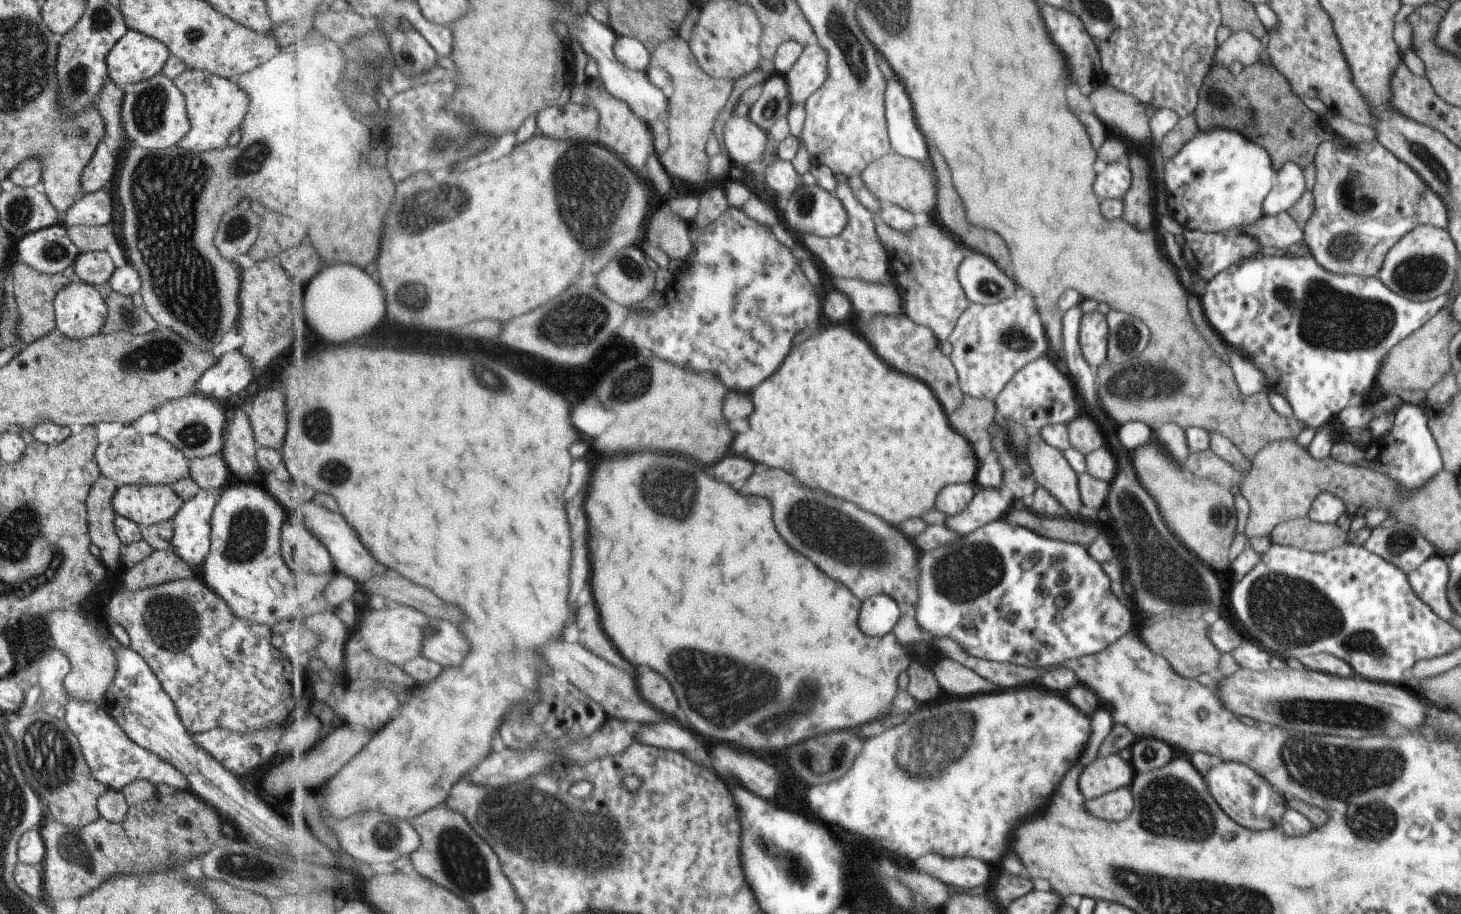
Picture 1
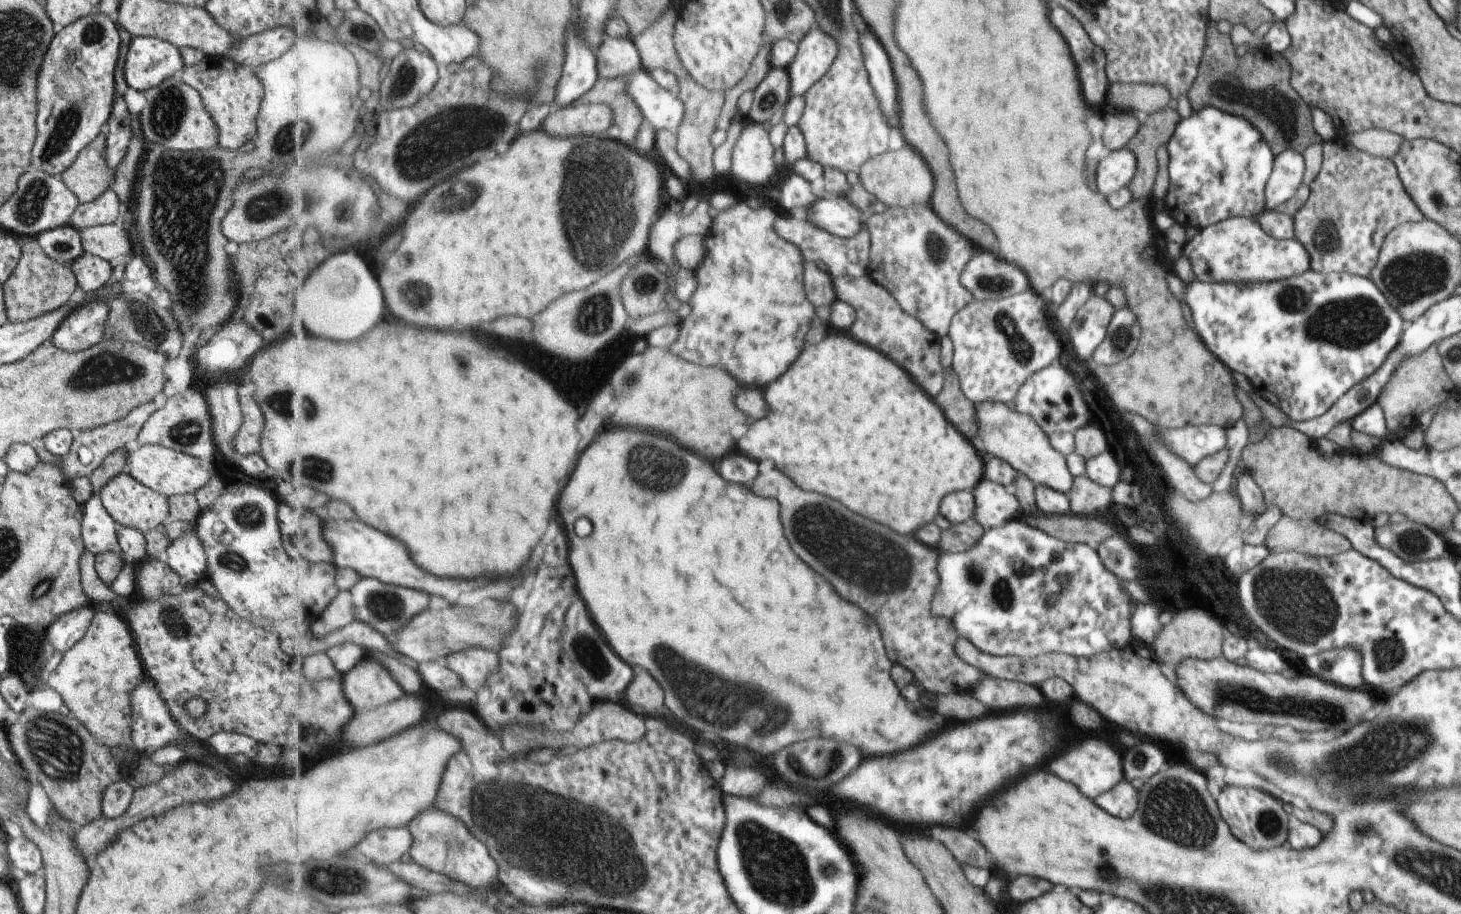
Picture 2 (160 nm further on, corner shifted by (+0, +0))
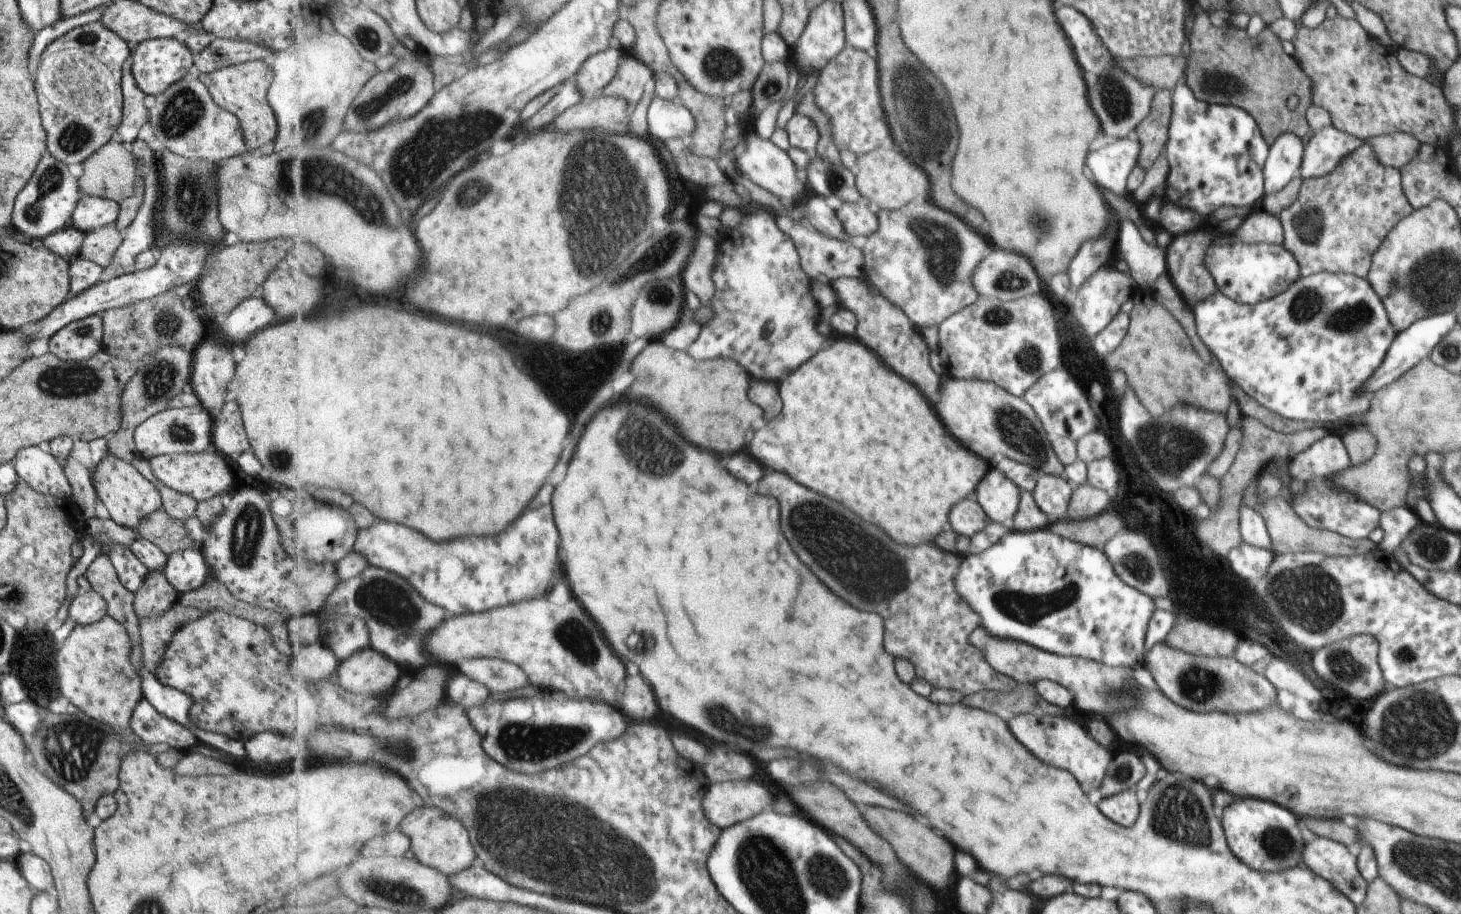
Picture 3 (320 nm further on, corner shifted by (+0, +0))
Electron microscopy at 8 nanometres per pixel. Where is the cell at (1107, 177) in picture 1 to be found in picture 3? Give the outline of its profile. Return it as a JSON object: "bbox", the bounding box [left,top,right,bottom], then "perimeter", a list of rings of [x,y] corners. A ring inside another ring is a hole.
{"bbox":[1088,134,1140,195],"perimeter":[[[1129,134],[1088,154],[1089,172],[1095,184],[1116,195],[1124,195],[1126,178],[1138,162],[1140,144]]]}

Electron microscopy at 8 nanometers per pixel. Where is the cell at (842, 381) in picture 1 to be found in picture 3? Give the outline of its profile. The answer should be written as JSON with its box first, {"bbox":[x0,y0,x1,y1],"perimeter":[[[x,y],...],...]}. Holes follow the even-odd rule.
{"bbox":[749,338,987,544],"perimeter":[[[843,338],[833,342],[833,346],[821,350],[821,354],[817,354],[817,358],[809,360],[805,366],[801,366],[801,370],[793,372],[783,384],[781,384],[781,396],[785,400],[785,410],[779,414],[777,420],[769,422],[763,434],[763,430],[759,434],[755,434],[755,440],[750,442],[749,450],[751,454],[761,460],[765,466],[769,468],[777,468],[777,470],[785,470],[789,476],[797,478],[797,482],[813,488],[837,502],[841,502],[843,506],[849,506],[849,510],[853,510],[855,514],[861,514],[861,518],[865,518],[867,522],[879,526],[881,530],[885,530],[889,536],[893,536],[893,540],[901,542],[901,544],[935,544],[935,540],[941,533],[945,532],[945,526],[951,528],[951,508],[957,506],[957,504],[964,499],[969,498],[975,492],[976,486],[985,474],[987,470],[987,464],[985,460],[977,458],[975,453],[965,450],[957,438],[953,438],[947,428],[943,426],[943,422],[939,420],[939,416],[935,414],[935,410],[931,408],[931,404],[927,402],[927,398],[915,388],[913,390],[913,383],[909,380],[905,380],[903,376],[899,376],[897,372],[893,372],[889,366],[883,364],[883,360],[871,352],[867,345],[860,341],[853,342],[851,338]]]}

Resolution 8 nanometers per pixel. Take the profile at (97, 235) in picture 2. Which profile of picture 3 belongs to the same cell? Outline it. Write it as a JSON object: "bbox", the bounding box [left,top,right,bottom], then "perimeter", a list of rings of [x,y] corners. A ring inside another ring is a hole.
{"bbox":[78,224,122,268],"perimeter":[[[114,224],[84,233],[78,252],[79,258],[91,261],[101,268],[107,266],[113,253],[121,244],[122,234]]]}

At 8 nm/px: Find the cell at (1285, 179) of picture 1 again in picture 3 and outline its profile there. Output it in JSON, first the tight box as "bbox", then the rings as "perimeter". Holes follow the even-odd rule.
{"bbox":[1264,133,1303,193],"perimeter":[[[1281,133],[1269,149],[1264,166],[1264,189],[1266,193],[1281,190],[1291,177],[1299,175],[1303,145],[1301,139],[1291,133]]]}

